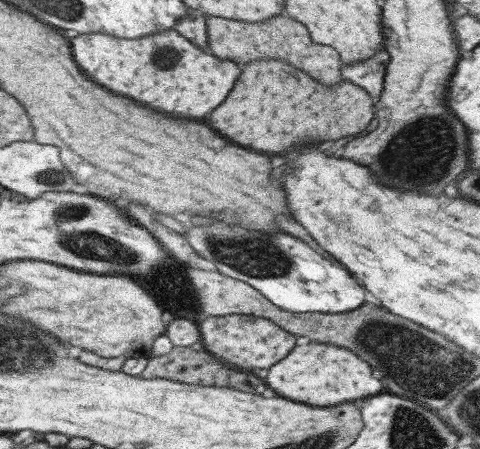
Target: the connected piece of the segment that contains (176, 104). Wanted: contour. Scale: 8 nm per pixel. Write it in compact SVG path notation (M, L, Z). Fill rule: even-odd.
M156 32L144 38L114 38L111 34L82 34L72 38L72 54L78 66L94 82L112 92L128 94L156 110L184 118L202 118L226 100L240 70L230 60L204 54L178 32Z

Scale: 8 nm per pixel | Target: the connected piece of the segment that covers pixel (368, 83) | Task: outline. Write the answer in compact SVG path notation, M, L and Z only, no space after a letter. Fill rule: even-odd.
M380 50L374 58L358 64L343 64L341 66L341 78L363 88L371 98L376 101L384 88L384 74L386 74L386 64L390 56Z

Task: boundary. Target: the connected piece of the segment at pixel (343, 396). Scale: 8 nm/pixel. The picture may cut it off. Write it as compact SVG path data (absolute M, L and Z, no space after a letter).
M326 344L296 346L280 364L268 370L268 386L282 398L306 402L310 406L336 406L350 400L374 396L382 390L382 382L372 376L372 368L356 354Z

